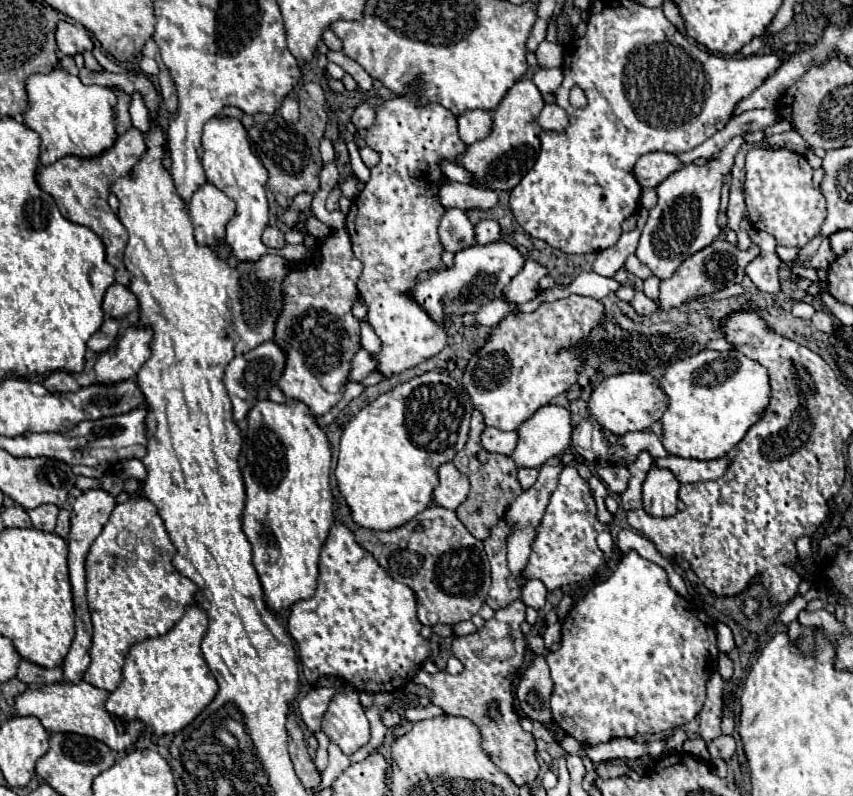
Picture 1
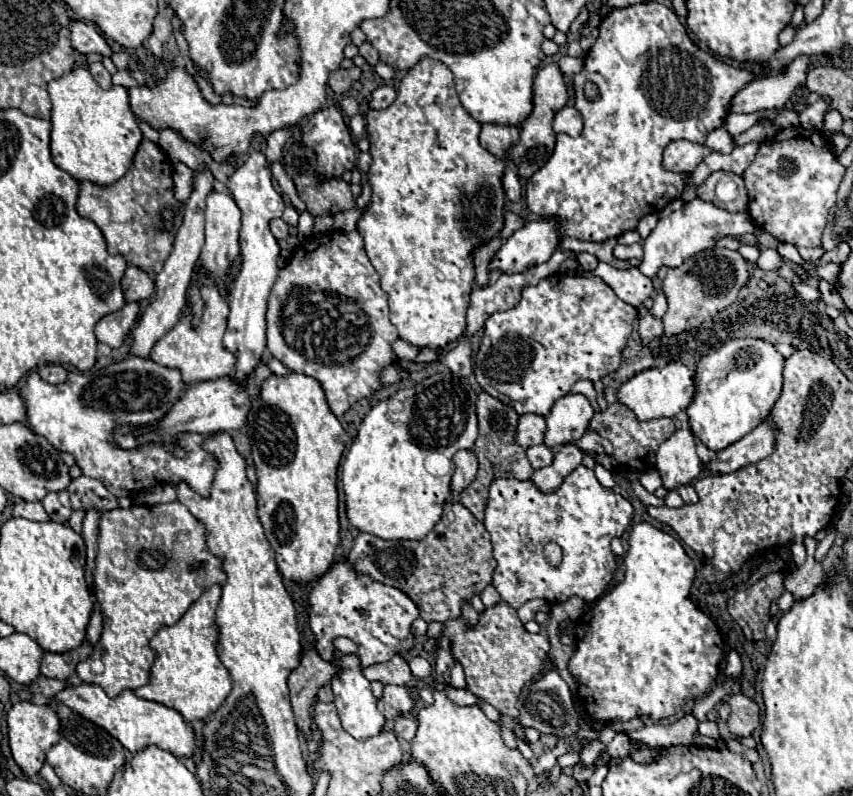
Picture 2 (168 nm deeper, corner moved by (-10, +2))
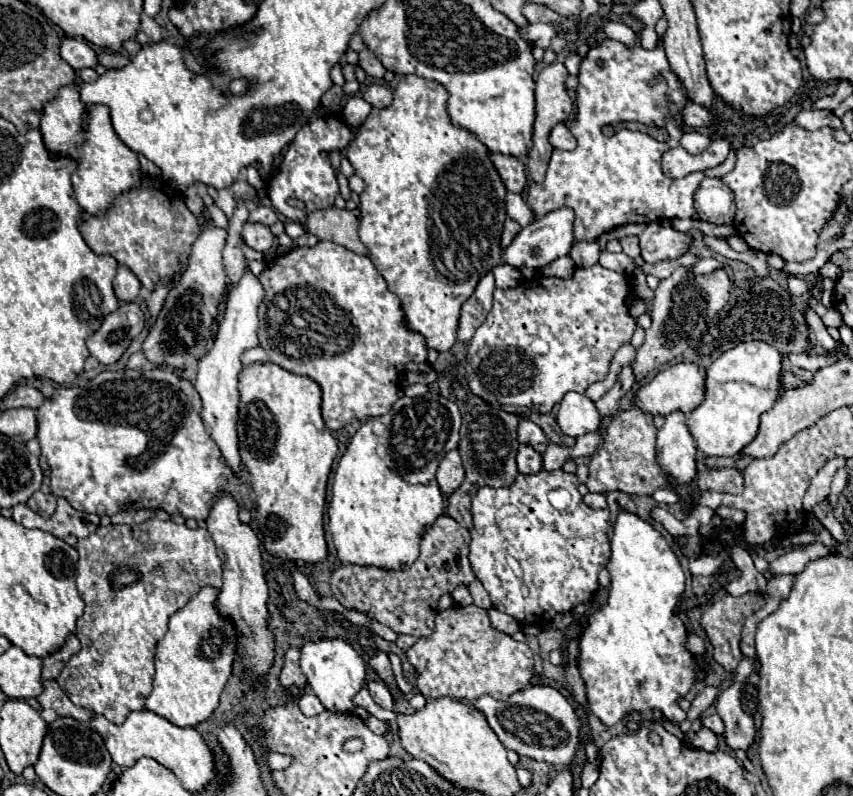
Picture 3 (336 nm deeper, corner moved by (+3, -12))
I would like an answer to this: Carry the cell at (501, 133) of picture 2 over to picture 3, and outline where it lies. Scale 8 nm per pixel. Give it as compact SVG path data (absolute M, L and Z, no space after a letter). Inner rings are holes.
M490 151L488 155L490 155L490 161L494 163L502 183L506 185L506 189L512 193L522 193L524 187L528 185L524 163L512 155L502 155L502 153L494 153L494 151Z

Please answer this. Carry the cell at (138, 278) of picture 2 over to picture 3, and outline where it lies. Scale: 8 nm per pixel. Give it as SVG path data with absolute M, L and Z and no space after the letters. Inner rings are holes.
M120 265L118 273L114 277L114 293L118 297L120 303L134 303L140 295L140 281L136 279L136 275L132 275L132 271L128 271L128 267Z

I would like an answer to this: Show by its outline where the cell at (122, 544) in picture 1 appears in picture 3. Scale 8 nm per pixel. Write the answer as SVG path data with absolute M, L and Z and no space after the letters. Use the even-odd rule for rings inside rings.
M162 519L140 525L98 527L92 535L78 539L76 551L80 553L76 585L86 603L76 627L82 649L66 663L56 681L72 703L104 715L112 723L122 723L130 711L144 709L144 701L152 691L154 645L164 637L170 615L182 609L202 587L222 587L222 561L206 529L190 529Z

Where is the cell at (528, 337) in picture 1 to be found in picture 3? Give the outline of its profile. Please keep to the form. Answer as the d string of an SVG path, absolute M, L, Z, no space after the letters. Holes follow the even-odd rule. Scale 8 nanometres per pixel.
M594 265L590 269L582 269L578 267L576 273L570 279L556 279L556 277L536 277L530 281L520 283L514 289L496 289L494 291L494 307L488 313L486 321L476 329L472 341L468 343L468 355L466 355L466 381L468 381L468 389L472 395L478 395L480 399L488 401L488 403L500 403L506 407L526 407L530 413L550 413L552 407L556 403L562 401L562 397L568 391L576 391L576 393L584 393L592 383L598 383L602 379L606 379L608 369L610 369L610 361L614 357L614 353L620 349L622 343L630 341L634 329L636 329L636 321L628 315L628 307L626 307L626 299L630 295L630 283L624 275L614 273L610 269L604 269L602 265Z

